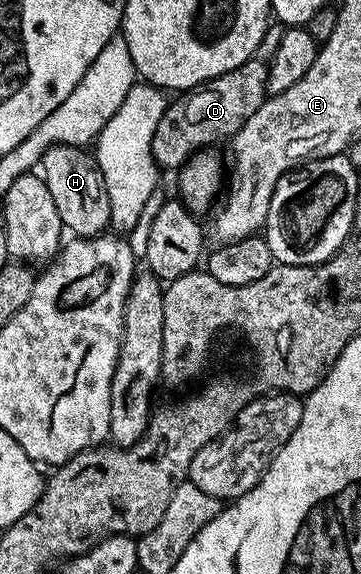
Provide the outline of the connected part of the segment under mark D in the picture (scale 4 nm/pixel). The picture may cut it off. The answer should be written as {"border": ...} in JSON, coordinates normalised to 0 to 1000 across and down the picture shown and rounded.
{"border":[[[748,44],[734,54],[729,71],[717,71],[717,85],[673,113],[618,127],[607,134],[579,138],[554,152],[521,160],[501,179],[471,178],[457,188],[452,204],[429,228],[424,240],[424,279],[438,293],[482,291],[499,294],[512,289],[529,272],[560,260],[587,258],[587,249],[643,244],[662,223],[729,183],[740,171],[740,134],[745,132],[745,108],[773,85],[773,68],[784,64],[789,47]]]}

